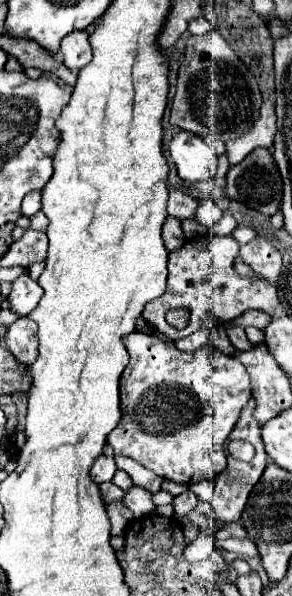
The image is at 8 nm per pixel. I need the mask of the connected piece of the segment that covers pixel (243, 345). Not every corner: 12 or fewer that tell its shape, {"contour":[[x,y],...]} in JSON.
{"contour":[[242,326],[226,328],[228,338],[236,350],[250,350]]}

